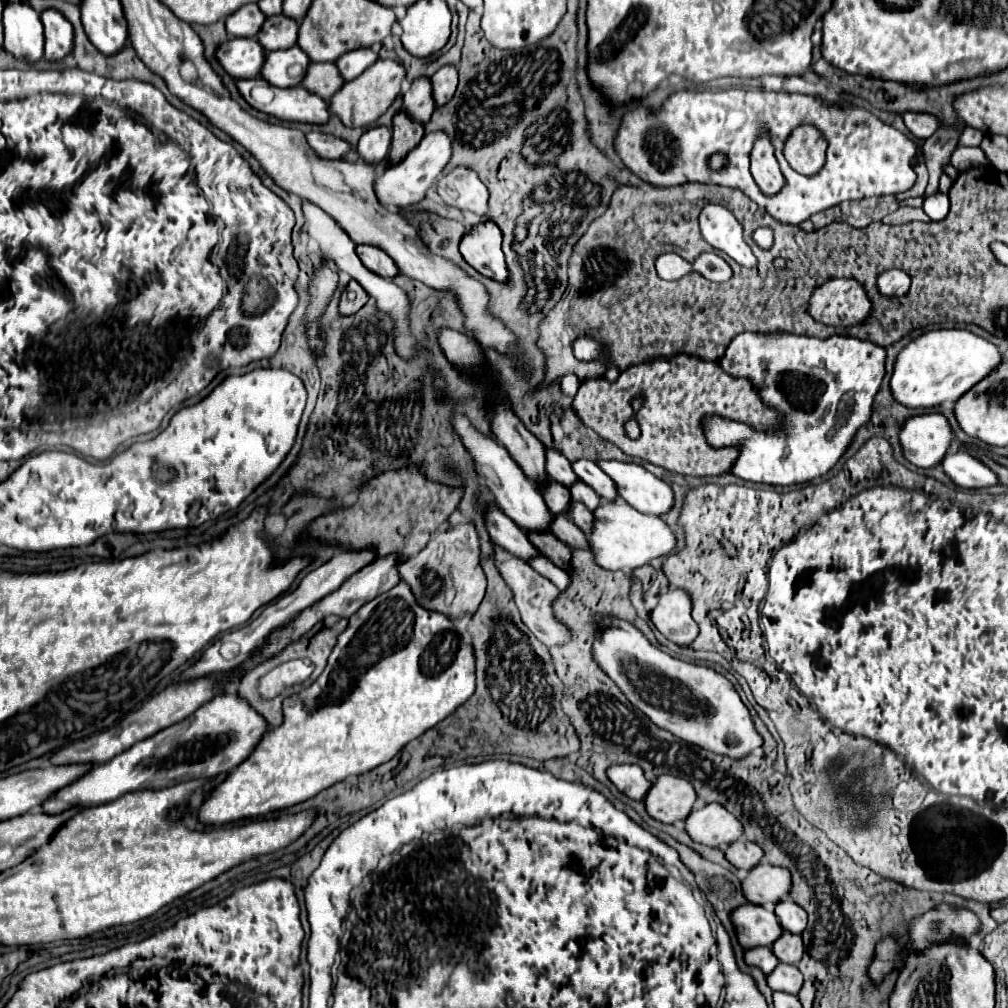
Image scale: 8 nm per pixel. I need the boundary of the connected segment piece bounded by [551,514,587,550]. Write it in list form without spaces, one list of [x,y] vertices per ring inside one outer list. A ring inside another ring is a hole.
[[[559,514],[559,516],[553,516],[553,520],[555,520],[555,524],[551,524],[551,534],[555,534],[563,544],[567,544],[567,546],[575,544],[583,550],[587,548],[583,544],[583,532],[575,524],[571,524],[571,520],[567,520],[567,516]]]

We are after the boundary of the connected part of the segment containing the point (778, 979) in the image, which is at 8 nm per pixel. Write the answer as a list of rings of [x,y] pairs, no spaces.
[[[779,964],[779,968],[775,968],[775,970],[767,976],[767,984],[769,984],[771,990],[797,994],[797,992],[801,990],[801,984],[803,984],[803,974],[799,972],[797,966]]]

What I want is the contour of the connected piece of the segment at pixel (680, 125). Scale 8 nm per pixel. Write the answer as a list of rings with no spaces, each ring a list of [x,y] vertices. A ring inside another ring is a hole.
[[[681,90],[671,94],[661,108],[655,110],[655,116],[649,116],[649,108],[637,106],[623,114],[619,130],[615,134],[615,152],[621,162],[641,180],[653,186],[679,186],[685,182],[701,182],[701,184],[719,184],[729,188],[739,188],[751,200],[755,200],[761,208],[765,208],[773,218],[785,224],[801,224],[809,216],[823,212],[831,206],[837,206],[843,200],[859,200],[863,196],[883,196],[883,194],[901,194],[915,184],[913,160],[917,153],[916,143],[909,136],[903,136],[899,130],[883,124],[865,108],[859,108],[851,102],[831,102],[821,96],[805,96],[805,94],[787,94],[787,92],[769,92],[769,90],[725,90],[725,92],[691,92]],[[795,124],[815,124],[825,138],[829,140],[829,154],[825,166],[815,176],[803,176],[793,172],[789,162],[783,156],[783,140],[787,140],[787,132],[795,128]],[[761,132],[767,132],[775,146],[775,156],[781,164],[781,172],[785,176],[785,186],[777,196],[761,194],[750,172],[750,156],[755,140]],[[725,154],[727,164],[719,170],[711,170],[709,156]]]

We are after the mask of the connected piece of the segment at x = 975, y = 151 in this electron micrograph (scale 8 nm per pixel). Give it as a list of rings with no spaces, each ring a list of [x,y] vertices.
[[[957,146],[957,148],[953,150],[949,162],[959,172],[969,170],[969,168],[977,168],[977,166],[987,166],[987,164],[989,164],[981,148],[969,148],[969,146]]]

